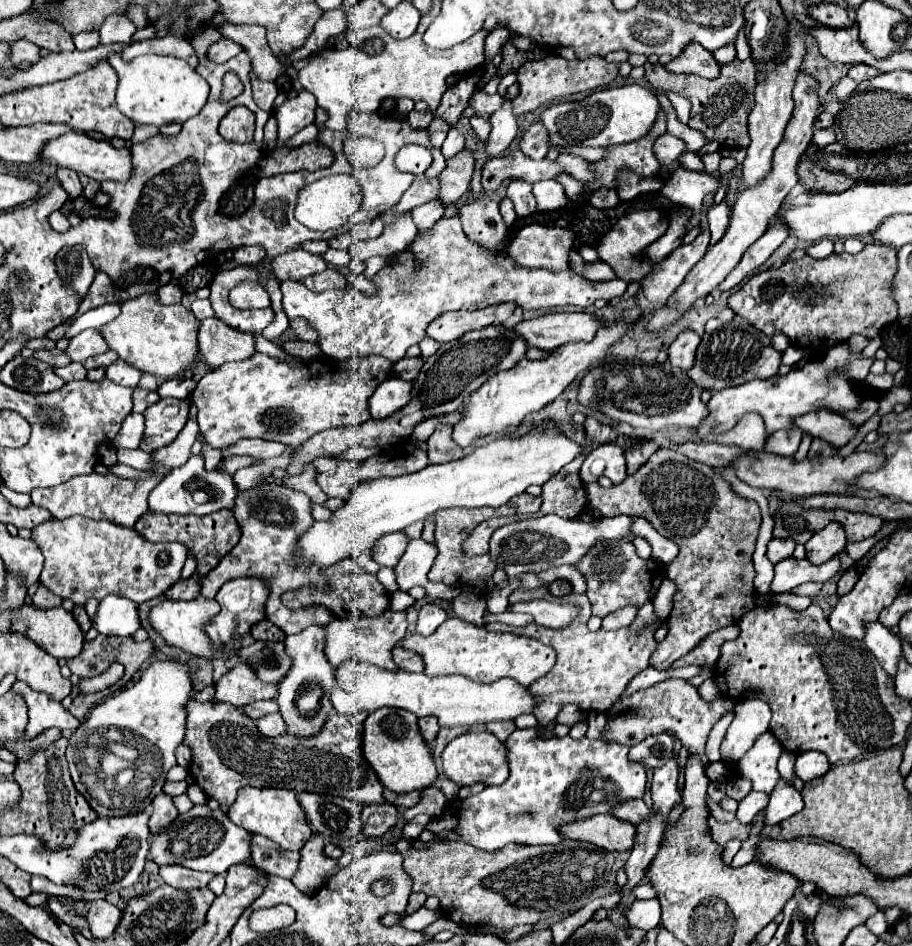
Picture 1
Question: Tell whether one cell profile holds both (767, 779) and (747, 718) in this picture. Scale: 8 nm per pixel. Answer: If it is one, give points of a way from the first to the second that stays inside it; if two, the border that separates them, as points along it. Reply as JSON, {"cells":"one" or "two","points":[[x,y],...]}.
{"cells":"two","points":[[733,767],[753,747],[754,742],[769,730]]}

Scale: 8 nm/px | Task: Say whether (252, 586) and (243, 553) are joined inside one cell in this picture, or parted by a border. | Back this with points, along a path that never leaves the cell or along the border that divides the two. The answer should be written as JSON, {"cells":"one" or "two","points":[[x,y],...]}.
{"cells":"two","points":[[215,598],[217,591],[225,583],[233,579],[250,576],[266,577],[270,580],[270,595],[266,602],[266,618]]}

